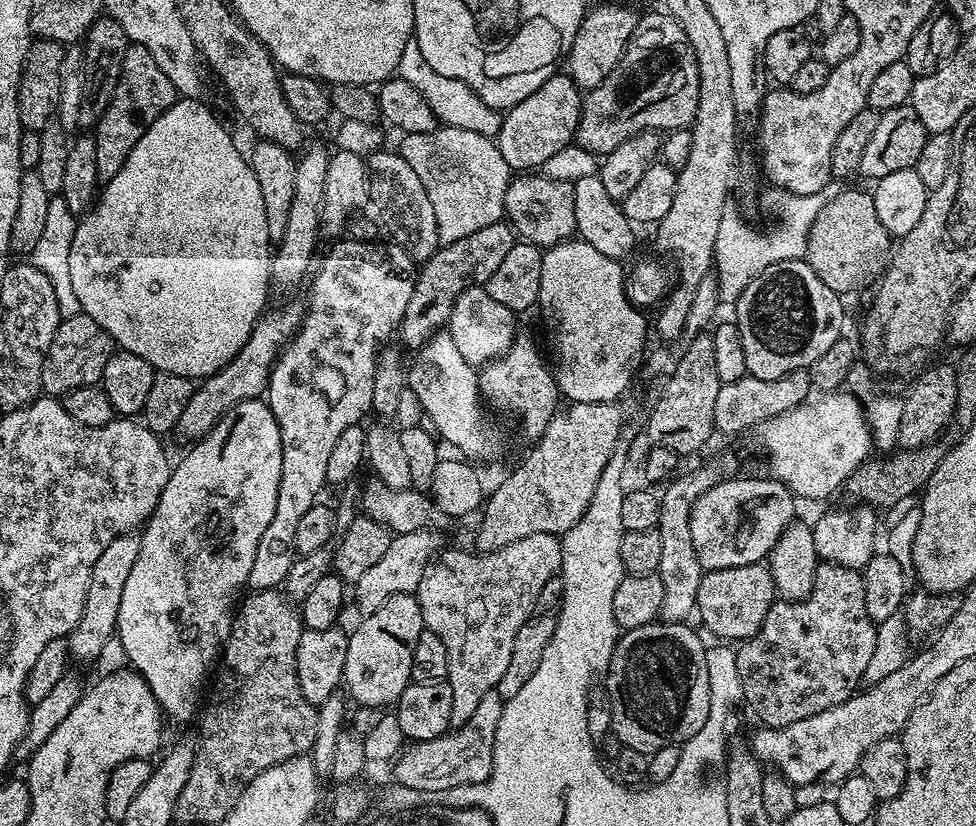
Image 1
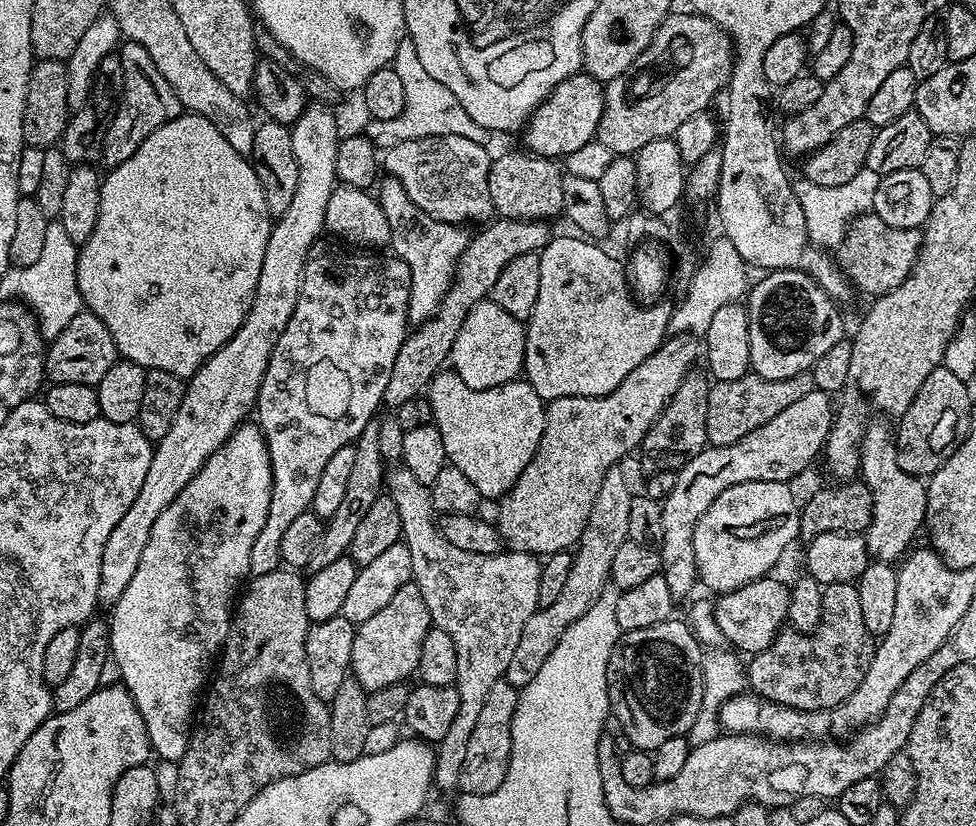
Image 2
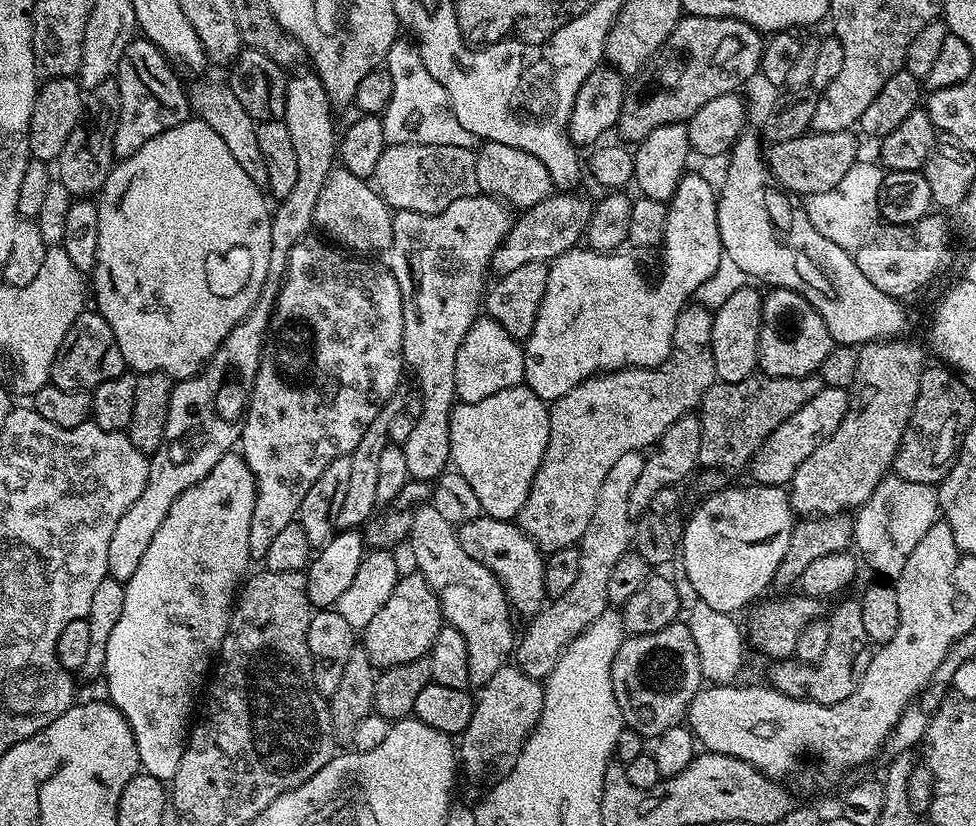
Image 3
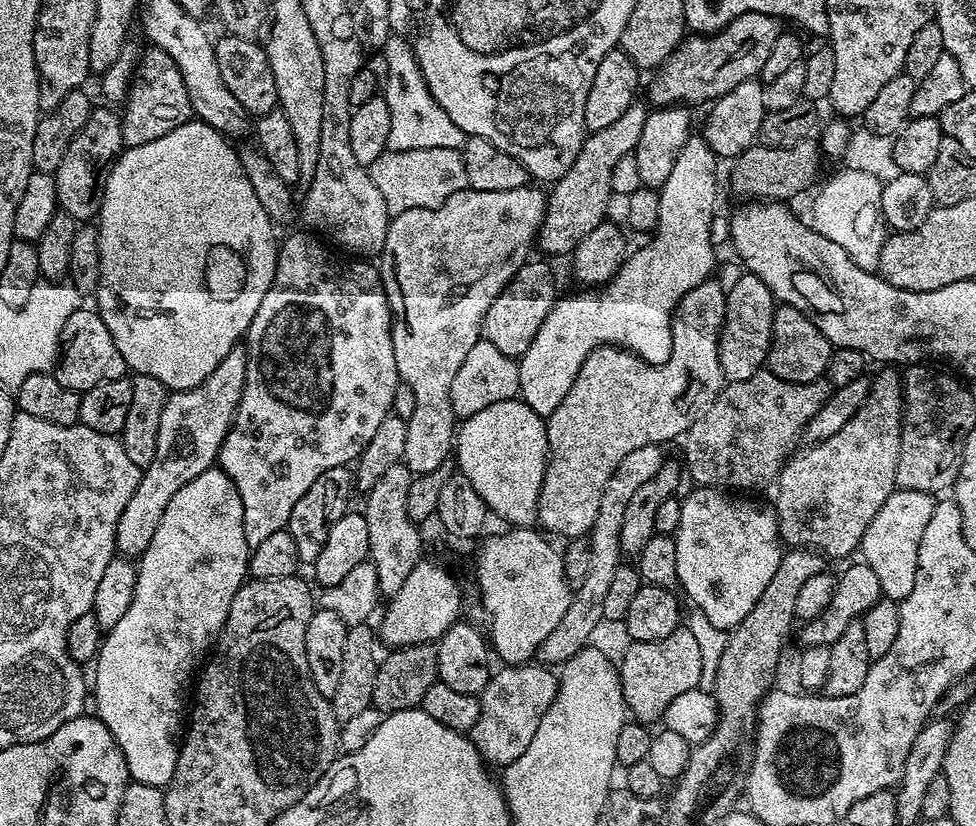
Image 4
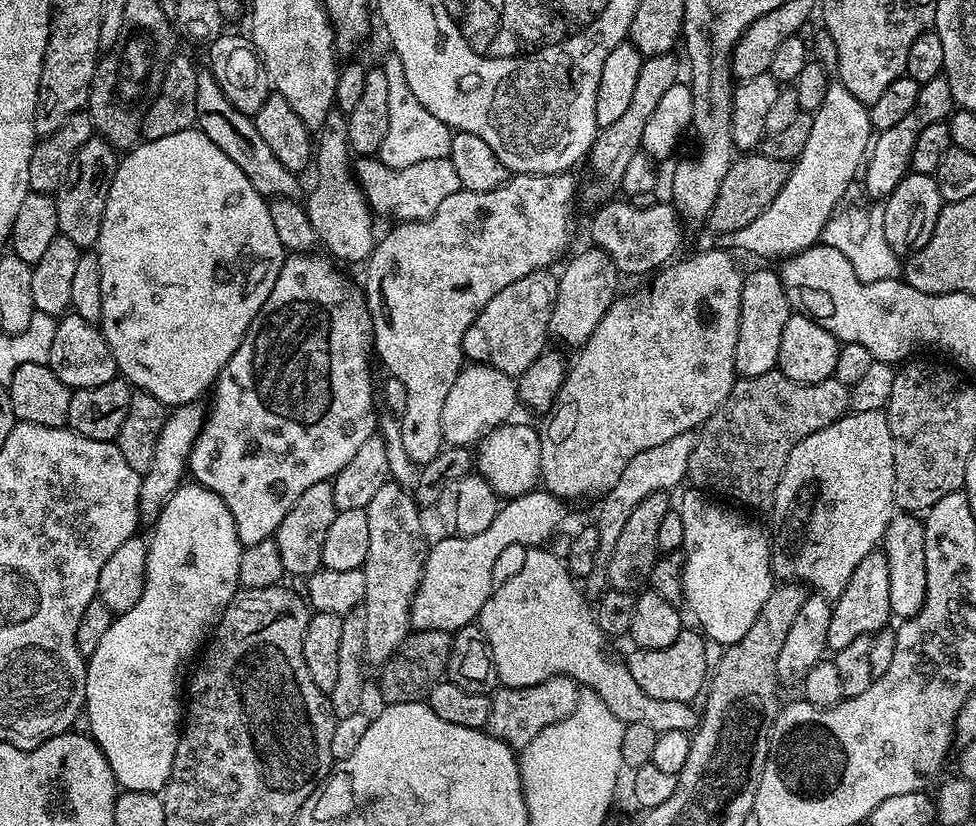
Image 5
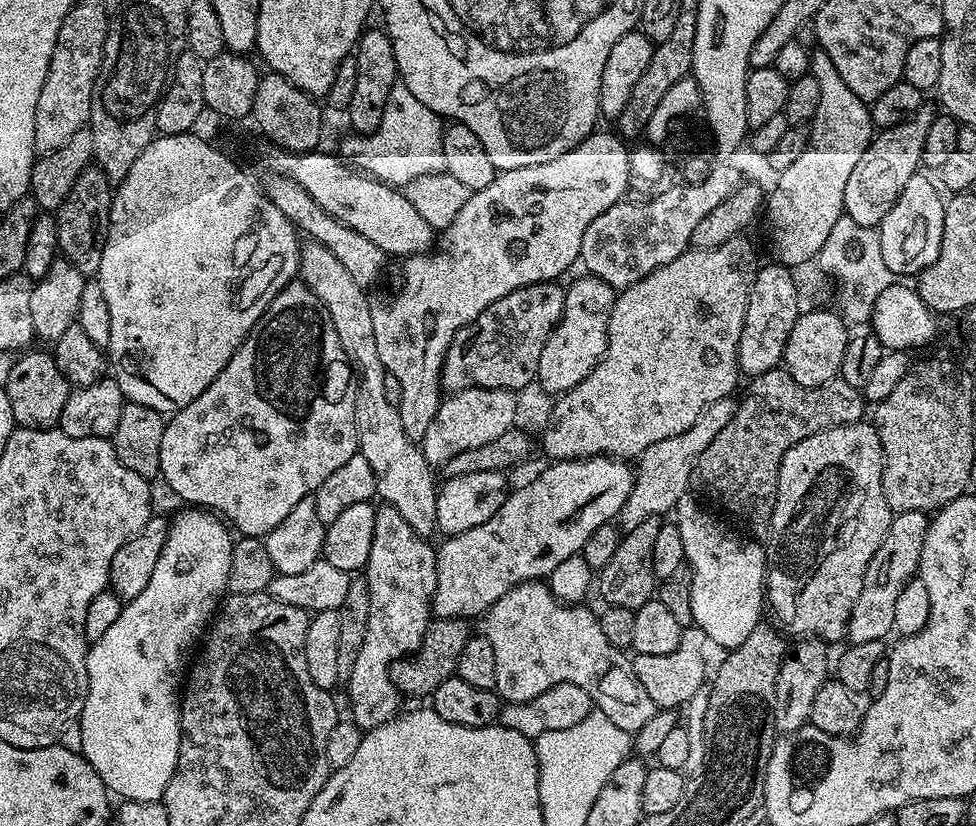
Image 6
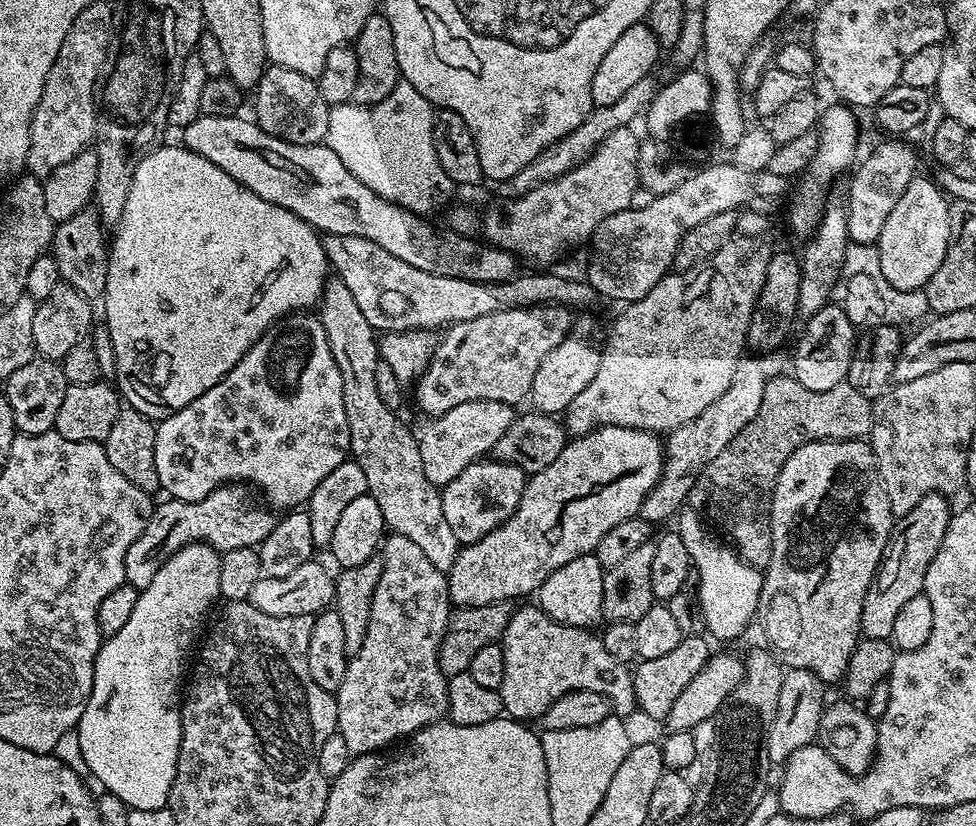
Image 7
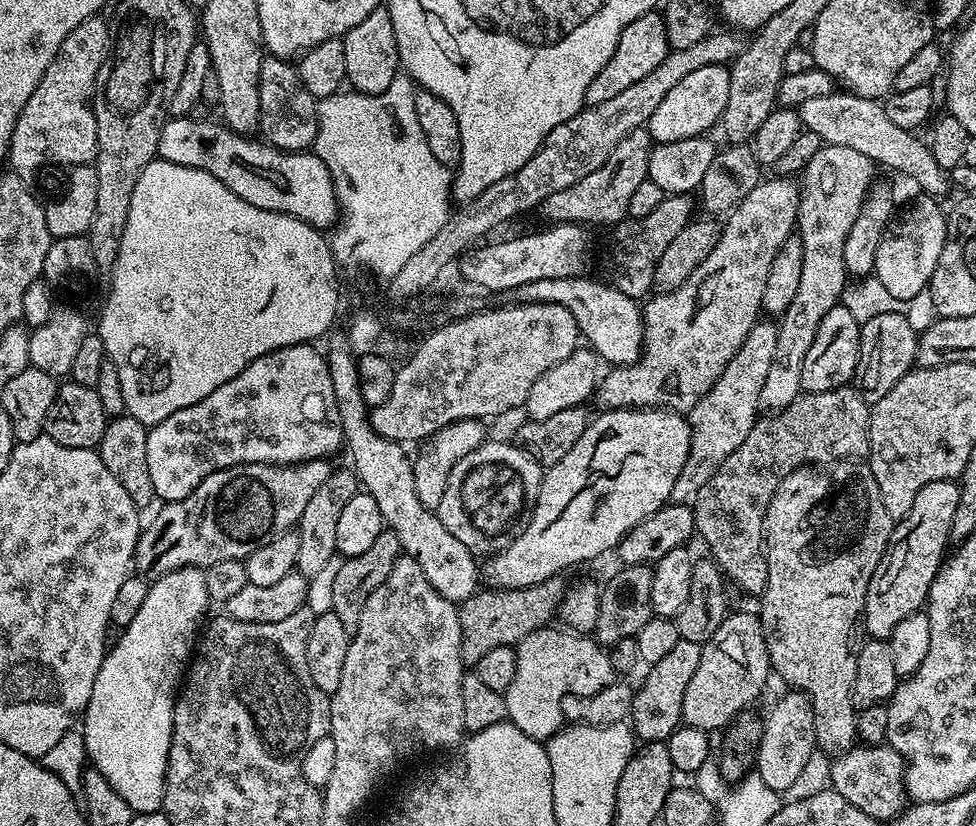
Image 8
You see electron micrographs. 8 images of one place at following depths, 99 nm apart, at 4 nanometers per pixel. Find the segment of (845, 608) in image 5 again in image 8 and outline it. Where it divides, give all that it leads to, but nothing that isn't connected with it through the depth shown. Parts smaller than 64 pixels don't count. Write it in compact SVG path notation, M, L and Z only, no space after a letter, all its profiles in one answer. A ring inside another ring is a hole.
M956 480L930 482L930 486L922 486L922 490L918 490L918 498L914 498L914 506L910 506L910 514L893 527L892 543L864 599L862 628L868 631L871 639L889 641L898 622L927 605L930 586L946 559L944 547L950 544L959 493L960 486Z

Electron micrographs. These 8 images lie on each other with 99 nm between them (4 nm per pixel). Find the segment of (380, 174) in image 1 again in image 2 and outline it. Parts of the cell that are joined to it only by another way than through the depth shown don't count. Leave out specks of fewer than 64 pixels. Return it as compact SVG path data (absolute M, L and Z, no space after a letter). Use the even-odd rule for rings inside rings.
M385 175L379 181L378 199L386 214L386 222L390 222L390 248L400 257L406 266L410 266L410 286L408 287L408 323L415 326L423 320L429 320L442 302L446 290L452 285L456 275L456 264L460 260L462 250L466 250L470 236L463 232L460 224L447 224L441 220L430 218L414 202L410 202L410 194L393 176Z

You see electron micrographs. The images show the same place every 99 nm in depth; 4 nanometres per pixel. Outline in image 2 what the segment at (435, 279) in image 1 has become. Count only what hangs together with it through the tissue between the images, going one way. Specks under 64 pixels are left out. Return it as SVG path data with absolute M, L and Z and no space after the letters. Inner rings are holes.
M496 218L485 223L481 227L484 229L477 236L473 235L469 239L466 250L462 250L460 260L456 264L456 275L452 285L446 290L442 302L436 307L436 312L429 320L423 320L421 324L415 325L409 331L402 342L402 350L398 350L398 358L394 358L394 366L390 369L390 382L386 382L386 394L384 395L384 404L392 407L389 409L396 410L401 406L411 405L427 389L433 376L445 367L446 361L451 357L454 338L458 338L458 330L462 330L462 322L466 320L466 314L479 300L485 299L491 293L494 282L498 282L498 274L502 274L502 269L506 267L506 262L510 262L510 258L518 258L518 254L527 252L539 252L541 248L546 247L554 235L553 229L550 230L548 227L549 225L542 220Z

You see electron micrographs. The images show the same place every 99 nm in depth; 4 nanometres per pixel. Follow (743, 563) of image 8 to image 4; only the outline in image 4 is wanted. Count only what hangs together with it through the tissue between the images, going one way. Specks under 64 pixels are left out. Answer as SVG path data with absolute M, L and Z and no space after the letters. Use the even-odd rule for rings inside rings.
M767 370L750 374L750 378L742 378L742 382L725 383L682 437L682 464L687 475L688 472L692 475L691 483L721 490L771 485L786 463L784 451L798 440L810 418L822 410L833 391L824 378L786 382Z

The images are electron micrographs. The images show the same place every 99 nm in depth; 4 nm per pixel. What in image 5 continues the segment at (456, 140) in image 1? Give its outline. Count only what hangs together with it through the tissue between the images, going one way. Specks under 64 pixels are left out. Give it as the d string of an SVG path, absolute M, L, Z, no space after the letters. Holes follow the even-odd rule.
M362 156L355 161L354 171L368 198L369 209L377 217L394 216L394 220L398 222L430 218L434 210L442 206L444 199L450 198L450 194L461 191L458 173L455 172L449 159L416 160L414 166L391 168L376 156Z

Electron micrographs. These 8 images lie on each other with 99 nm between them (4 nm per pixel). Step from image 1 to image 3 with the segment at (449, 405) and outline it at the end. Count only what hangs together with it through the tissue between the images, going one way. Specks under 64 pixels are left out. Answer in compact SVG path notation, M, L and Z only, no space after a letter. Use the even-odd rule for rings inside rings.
M525 383L498 390L477 404L457 403L450 414L451 467L474 490L481 513L495 520L515 521L526 506L534 474L550 438L550 408Z

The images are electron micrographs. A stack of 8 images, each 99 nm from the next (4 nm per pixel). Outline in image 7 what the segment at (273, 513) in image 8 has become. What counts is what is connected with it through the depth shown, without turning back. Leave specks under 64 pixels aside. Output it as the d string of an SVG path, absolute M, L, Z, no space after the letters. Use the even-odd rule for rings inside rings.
M243 482L224 484L215 488L206 498L191 504L185 500L165 499L165 504L157 503L152 516L146 522L140 537L126 550L124 578L127 584L141 590L154 582L154 574L178 550L187 544L209 544L223 554L239 548L256 548L274 530L277 517L271 511L256 508L257 497L253 489Z

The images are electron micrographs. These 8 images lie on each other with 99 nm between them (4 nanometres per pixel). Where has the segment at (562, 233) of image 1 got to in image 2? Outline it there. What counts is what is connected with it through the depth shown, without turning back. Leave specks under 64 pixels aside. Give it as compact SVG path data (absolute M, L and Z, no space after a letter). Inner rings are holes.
M527 150L504 152L493 159L488 171L490 202L497 217L505 220L551 221L551 216L560 216L564 211L562 202L562 168L555 159L534 156Z

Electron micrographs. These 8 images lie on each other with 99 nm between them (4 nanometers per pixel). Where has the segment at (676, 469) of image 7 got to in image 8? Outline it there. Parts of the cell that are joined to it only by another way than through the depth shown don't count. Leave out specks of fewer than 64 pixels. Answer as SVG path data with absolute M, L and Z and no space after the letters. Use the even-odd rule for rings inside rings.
M757 322L746 342L742 342L738 354L734 354L726 370L722 370L718 382L714 382L708 393L687 413L686 419L692 428L690 454L686 458L686 466L682 466L682 474L678 474L678 482L674 482L673 501L691 501L698 490L714 478L714 470L718 470L718 466L722 466L722 462L726 462L726 458L742 446L746 434L750 434L756 424L761 411L762 386L766 383L766 373L770 371L770 362L774 359L776 329L775 323Z

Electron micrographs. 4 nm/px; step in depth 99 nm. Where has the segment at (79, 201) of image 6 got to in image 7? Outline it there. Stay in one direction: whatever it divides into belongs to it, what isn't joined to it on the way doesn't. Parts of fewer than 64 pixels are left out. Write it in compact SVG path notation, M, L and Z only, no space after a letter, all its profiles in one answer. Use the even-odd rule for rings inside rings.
M89 206L74 214L74 218L59 221L52 233L50 245L50 255L58 264L61 281L93 302L99 301L106 290L110 244L106 236L104 240L104 232L106 228L100 222L99 211Z

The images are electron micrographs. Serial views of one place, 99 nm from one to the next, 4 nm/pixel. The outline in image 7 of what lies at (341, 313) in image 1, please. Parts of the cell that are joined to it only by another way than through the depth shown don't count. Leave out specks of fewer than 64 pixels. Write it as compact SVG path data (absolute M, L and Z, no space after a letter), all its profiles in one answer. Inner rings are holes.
M305 310L293 312L291 316L277 320L272 327L265 330L262 338L258 338L258 342L254 342L254 346L250 346L250 350L246 350L246 354L238 362L238 366L234 366L234 370L230 370L230 374L226 374L226 378L222 378L222 382L218 382L218 386L210 386L210 390L206 390L206 394L202 394L202 398L194 398L194 402L190 402L190 406L182 406L182 410L163 417L156 424L154 470L158 470L158 482L161 489L165 493L168 491L167 495L174 500L185 500L193 504L206 498L206 494L210 494L215 488L220 488L224 484L243 482L258 492L260 488L259 495L261 497L264 495L273 504L273 506L271 505L273 509L296 510L307 505L310 494L314 494L314 486L318 486L318 482L322 482L322 478L326 478L326 474L330 474L330 470L342 466L342 462L349 459L349 446L350 430L346 422L342 374L334 362L334 354L330 354L330 342L326 338L326 330L322 326L319 315Z

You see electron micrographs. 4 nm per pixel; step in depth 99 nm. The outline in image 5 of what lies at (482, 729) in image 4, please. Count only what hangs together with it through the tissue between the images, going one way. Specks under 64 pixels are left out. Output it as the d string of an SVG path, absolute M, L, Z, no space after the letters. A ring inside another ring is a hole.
M555 676L546 682L538 682L538 686L525 688L506 688L491 693L490 718L486 731L494 738L506 742L513 750L523 750L531 740L546 726L554 726L554 722L562 722L574 710L580 700L581 685L571 676Z

